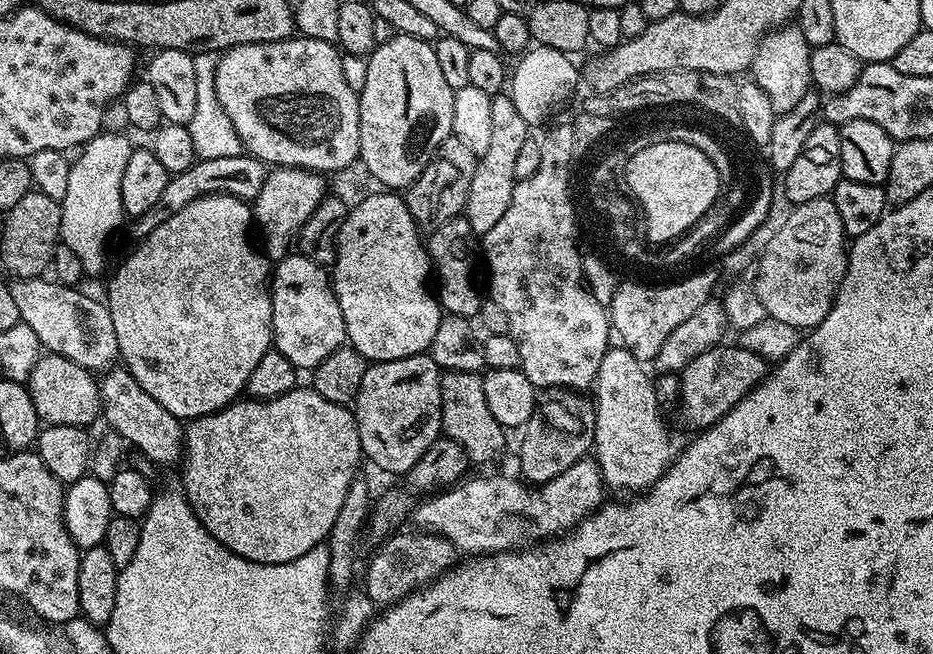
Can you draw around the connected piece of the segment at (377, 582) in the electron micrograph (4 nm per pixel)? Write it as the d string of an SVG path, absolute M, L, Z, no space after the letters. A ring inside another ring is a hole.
M411 530L405 536L392 534L372 556L368 564L366 591L373 605L391 606L437 580L457 563L455 546L446 538L431 535L423 530ZM457 559L457 560L456 560ZM456 560L456 561L455 561Z

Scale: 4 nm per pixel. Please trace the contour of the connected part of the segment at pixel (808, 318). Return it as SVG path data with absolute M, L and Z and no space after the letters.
M828 196L797 203L785 218L780 206L773 207L760 229L763 244L758 252L754 290L767 317L799 330L811 330L834 305L836 292L848 268L842 218Z

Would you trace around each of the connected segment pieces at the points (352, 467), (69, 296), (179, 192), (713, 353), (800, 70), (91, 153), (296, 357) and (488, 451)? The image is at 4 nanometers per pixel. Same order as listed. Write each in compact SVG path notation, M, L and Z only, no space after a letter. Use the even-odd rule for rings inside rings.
M297 386L297 387L295 387L295 388L292 388L292 389L290 389L290 390L289 390L289 391L288 391L288 392L287 392L287 393L286 393L286 394L282 394L282 395L281 395L281 396L279 396L279 397L278 397L278 398L274 398L274 399L273 399L273 400L254 400L254 399L251 399L251 398L237 398L237 399L235 399L235 400L233 400L233 401L232 401L232 403L231 403L231 404L227 404L227 406L225 406L225 407L224 407L224 408L223 408L223 409L222 409L222 410L218 410L218 411L217 411L217 412L211 412L211 413L210 413L210 415L208 415L208 416L199 416L199 418L198 418L198 419L196 419L196 420L194 420L194 421L191 421L191 423L189 423L189 424L188 424L188 425L187 425L187 427L185 427L185 428L184 428L184 451L183 451L183 453L182 453L182 469L183 469L183 468L184 468L184 484L183 484L183 483L182 483L182 491L183 491L183 494L184 494L184 497L186 497L186 498L187 498L187 500L188 500L188 501L189 501L189 502L190 502L190 506L191 506L191 507L192 507L192 509L193 509L193 510L194 510L194 514L195 514L195 515L196 515L196 517L197 517L197 518L198 518L198 522L202 522L202 526L206 526L206 530L210 530L210 534L214 534L214 538L218 538L218 542L222 542L222 546L226 546L226 547L227 547L227 548L228 548L228 549L230 549L230 550L231 550L231 551L232 551L232 552L233 552L233 553L234 553L234 554L238 554L238 555L239 555L239 556L241 556L241 557L242 557L242 558L246 558L246 559L247 559L247 560L249 560L249 561L250 561L250 562L258 562L258 563L259 563L259 564L281 564L281 563L282 563L282 562L294 562L294 558L302 558L302 554L306 554L306 550L314 550L314 546L318 546L318 545L319 545L319 544L323 544L323 543L325 543L325 541L327 541L327 539L328 539L328 535L329 535L329 534L330 534L330 530L331 530L331 529L332 529L332 527L333 527L333 526L334 526L334 518L338 518L338 510L342 510L342 502L346 502L346 492L347 492L347 491L348 491L348 490L350 490L350 486L351 486L351 485L352 485L352 481L353 481L353 480L355 480L355 479L357 479L357 476L358 476L358 472L356 472L356 467L358 467L358 466L359 466L359 464L360 464L360 460L361 460L361 464L362 464L362 453L361 453L361 451L360 451L360 435L359 435L359 434L358 434L358 426L357 426L357 425L356 425L356 413L355 413L355 411L353 411L353 409L352 409L352 408L351 408L351 407L348 407L348 406L345 406L345 405L342 405L342 404L339 404L339 403L338 403L338 402L326 402L326 398L322 398L322 394L318 394L318 393L317 393L317 392L315 392L315 391L314 391L314 390L313 390L313 389L312 389L312 388L311 388L311 386L304 386L304 388L303 388L303 386Z
M31 276L11 281L14 303L18 306L20 323L30 326L38 334L41 349L51 355L70 358L78 366L93 374L103 373L120 360L118 334L114 334L114 321L103 299L95 300L76 286L69 286L44 276Z
M241 154L230 158L210 158L209 160L197 159L185 172L175 173L169 179L166 190L162 190L162 198L146 210L146 214L135 217L132 228L133 241L145 240L166 218L178 214L182 206L190 206L203 196L233 196L245 202L255 201L256 195L262 190L269 174L269 169L255 156Z
M721 342L715 348L706 350L694 358L684 371L679 373L680 378L680 398L678 409L680 416L695 430L709 428L711 424L717 424L720 419L730 410L750 394L763 382L765 376L770 371L770 364L763 360L758 354L751 353L737 346L735 343Z
M794 22L777 26L761 38L752 59L750 76L758 86L762 86L762 90L766 90L766 98L770 98L770 106L774 106L777 116L786 114L786 110L794 110L794 106L798 106L813 87L812 51L806 38L802 38L802 30Z
M101 131L99 136L88 141L79 149L77 160L71 161L69 181L64 200L60 201L60 240L62 244L78 256L82 262L84 276L100 276L108 264L108 239L120 228L120 223L126 220L122 206L122 174L126 171L126 162L130 162L134 144L116 132Z
M289 254L275 261L270 272L272 297L272 342L275 351L286 354L297 370L314 370L334 350L345 347L348 335L329 273L311 255Z
M444 372L440 378L440 393L443 435L458 442L473 465L488 464L498 459L504 448L506 430L496 421L494 414L490 414L490 406L486 406L483 375L480 372Z

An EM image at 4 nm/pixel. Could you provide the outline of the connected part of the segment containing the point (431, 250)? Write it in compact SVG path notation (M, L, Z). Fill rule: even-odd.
M461 214L450 218L440 228L431 229L426 247L431 260L440 271L440 292L438 303L449 316L466 316L476 318L479 314L482 294L476 285L476 260L478 264L478 240L472 231L467 216Z

